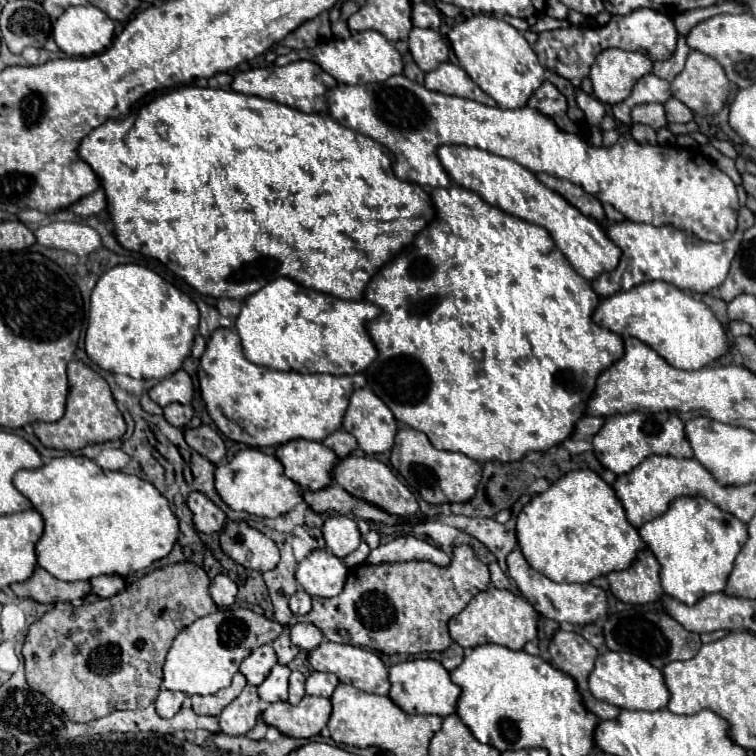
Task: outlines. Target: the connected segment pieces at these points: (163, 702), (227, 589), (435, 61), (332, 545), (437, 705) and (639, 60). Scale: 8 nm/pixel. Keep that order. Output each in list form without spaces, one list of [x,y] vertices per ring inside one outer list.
[[[161,690],[159,692],[159,696],[157,696],[157,700],[155,700],[155,708],[157,708],[157,714],[161,716],[161,718],[173,718],[177,712],[179,712],[179,708],[181,708],[181,704],[183,704],[183,700],[185,700],[187,696],[183,694],[183,692],[171,692],[171,690]]]
[[[219,574],[211,580],[211,598],[215,600],[215,604],[219,608],[227,608],[235,602],[237,598],[237,584],[225,576],[225,574]]]
[[[413,28],[409,33],[409,52],[423,72],[447,62],[449,46],[438,31]]]
[[[331,516],[323,524],[323,538],[327,548],[343,560],[359,546],[361,532],[357,528],[357,522],[349,516]]]
[[[409,660],[391,666],[389,670],[391,682],[391,700],[405,710],[407,714],[435,714],[435,716],[449,716],[457,712],[457,702],[461,696],[461,688],[451,682],[449,670],[443,668],[437,660]]]
[[[607,48],[595,58],[589,78],[601,102],[617,104],[629,96],[635,82],[649,74],[651,68],[653,62],[643,52]]]

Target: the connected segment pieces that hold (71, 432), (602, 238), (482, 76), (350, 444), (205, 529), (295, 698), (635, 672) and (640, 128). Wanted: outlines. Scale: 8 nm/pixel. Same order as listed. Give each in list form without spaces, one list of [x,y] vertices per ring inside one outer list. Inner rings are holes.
[[[71,360],[67,366],[67,374],[69,374],[69,396],[67,396],[65,416],[51,424],[47,422],[33,424],[33,430],[41,440],[41,444],[47,448],[73,452],[73,450],[85,448],[87,444],[101,444],[101,442],[121,438],[127,430],[127,424],[115,404],[115,398],[105,378],[101,378],[95,370],[91,370],[81,360]]]
[[[441,146],[437,150],[437,156],[449,172],[449,176],[463,188],[479,194],[487,204],[499,206],[503,212],[517,216],[521,220],[527,220],[531,224],[539,224],[547,228],[559,250],[567,256],[571,266],[581,274],[587,282],[593,282],[603,272],[615,270],[621,258],[619,246],[615,246],[609,238],[603,226],[591,218],[581,214],[575,206],[571,206],[561,194],[549,190],[543,182],[537,180],[533,172],[517,164],[515,160],[485,152],[481,148],[469,148],[469,146]]]
[[[481,14],[473,16],[454,25],[447,35],[447,41],[459,58],[461,68],[485,94],[497,102],[499,108],[511,110],[525,106],[527,98],[531,98],[531,94],[545,82],[545,68],[539,64],[529,42],[503,20]]]
[[[343,428],[335,430],[333,434],[329,434],[329,436],[323,440],[323,444],[325,444],[327,448],[331,448],[339,458],[349,456],[349,454],[355,452],[355,448],[357,448],[357,440],[355,440],[355,436],[349,434],[349,432],[343,430]]]
[[[191,492],[187,498],[187,506],[193,512],[195,528],[203,534],[219,532],[229,522],[225,512],[219,506],[215,506],[203,492]]]
[[[293,672],[289,678],[289,704],[299,704],[305,696],[305,676],[301,672]]]
[[[607,650],[595,660],[595,670],[589,676],[589,690],[595,698],[625,710],[661,710],[671,698],[659,668],[651,666],[645,658],[639,658],[637,654],[613,650]]]
[[[633,124],[631,126],[631,134],[637,142],[641,144],[657,144],[655,140],[655,130],[651,126],[645,126],[645,124]]]

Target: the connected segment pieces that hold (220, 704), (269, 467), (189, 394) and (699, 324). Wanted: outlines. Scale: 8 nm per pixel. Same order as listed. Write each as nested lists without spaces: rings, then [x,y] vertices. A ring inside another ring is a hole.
[[[235,674],[233,676],[233,682],[231,686],[219,690],[217,694],[211,694],[211,696],[191,696],[191,702],[193,702],[193,710],[197,714],[207,714],[207,716],[219,716],[221,710],[231,704],[239,694],[241,690],[247,686],[247,678],[243,674]]]
[[[245,448],[229,464],[219,464],[215,470],[215,488],[223,502],[233,510],[243,510],[265,518],[277,518],[291,512],[303,502],[305,494],[297,482],[291,482],[291,478],[283,474],[283,464],[275,456],[263,454],[257,448]]]
[[[179,370],[175,374],[171,374],[169,378],[161,380],[159,384],[155,384],[149,390],[149,396],[159,406],[167,406],[167,404],[173,404],[173,402],[191,404],[191,400],[193,400],[193,380],[185,370]]]
[[[661,280],[643,282],[627,292],[617,292],[617,294],[601,300],[601,304],[597,306],[597,310],[593,314],[593,322],[619,336],[639,338],[641,342],[651,346],[661,358],[665,358],[671,366],[681,368],[681,370],[699,370],[699,368],[719,360],[721,356],[725,356],[731,350],[731,340],[725,332],[725,326],[715,318],[713,310],[705,302],[701,302],[697,296],[693,296],[691,292],[679,290],[677,286],[671,286]]]

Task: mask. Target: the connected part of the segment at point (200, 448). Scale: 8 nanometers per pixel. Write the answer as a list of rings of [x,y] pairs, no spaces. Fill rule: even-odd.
[[[205,424],[193,430],[185,430],[185,440],[193,450],[197,450],[201,456],[211,460],[213,464],[219,464],[225,458],[225,444],[221,436]]]

